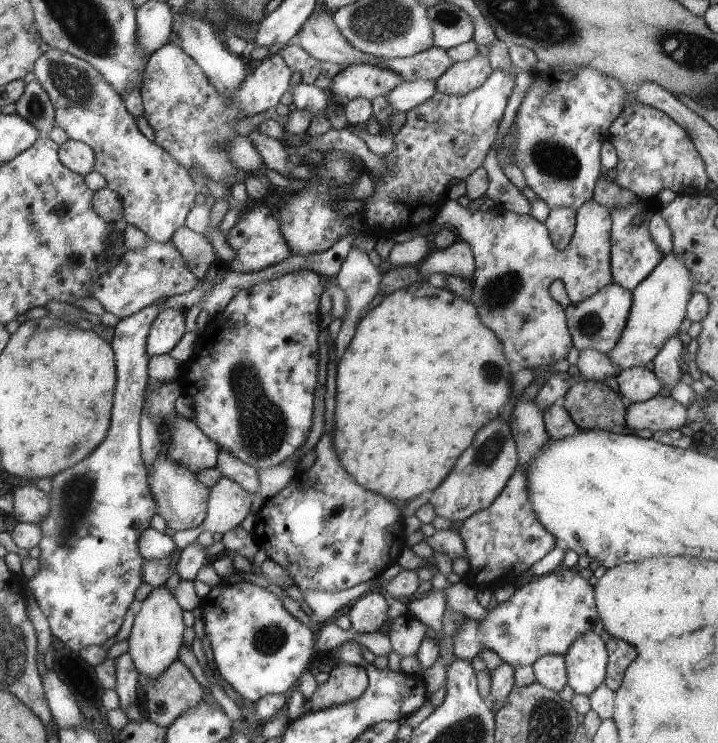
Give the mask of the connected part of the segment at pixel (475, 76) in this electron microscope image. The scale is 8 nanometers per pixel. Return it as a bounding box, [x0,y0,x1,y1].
[436,53,493,95]

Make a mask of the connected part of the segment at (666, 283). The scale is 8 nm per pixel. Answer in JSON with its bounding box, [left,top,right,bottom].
[607,250,694,369]

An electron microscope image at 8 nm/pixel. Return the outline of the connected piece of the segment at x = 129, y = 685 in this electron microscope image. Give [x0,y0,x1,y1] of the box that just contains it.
[114,652,139,708]

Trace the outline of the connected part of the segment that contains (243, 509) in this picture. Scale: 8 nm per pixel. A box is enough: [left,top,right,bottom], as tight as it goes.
[202,478,254,535]

